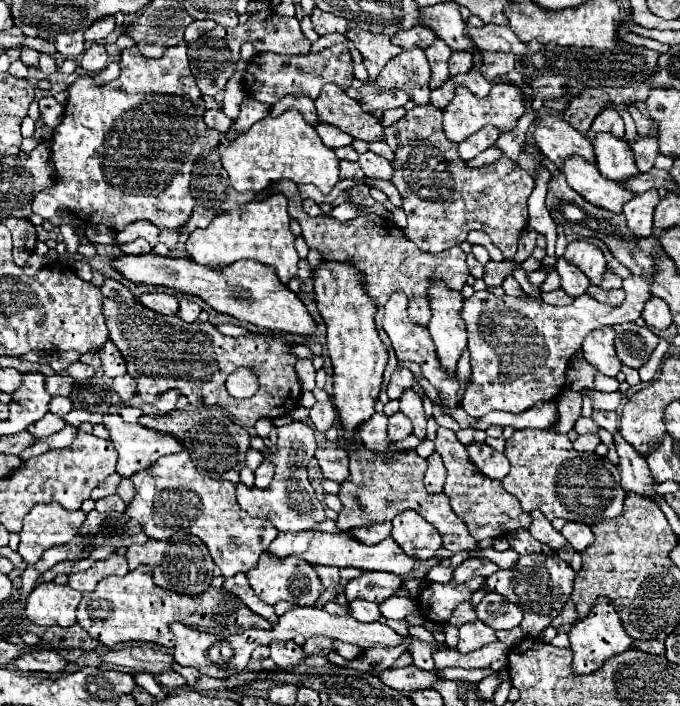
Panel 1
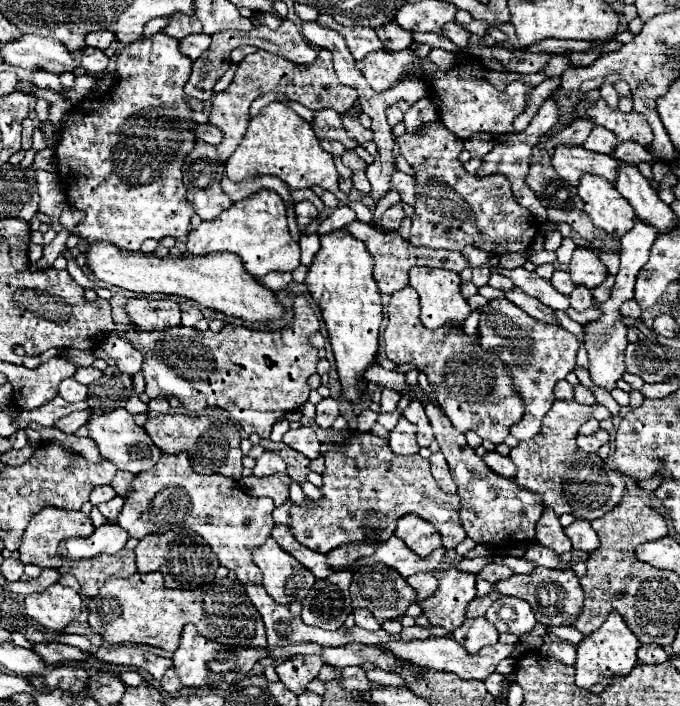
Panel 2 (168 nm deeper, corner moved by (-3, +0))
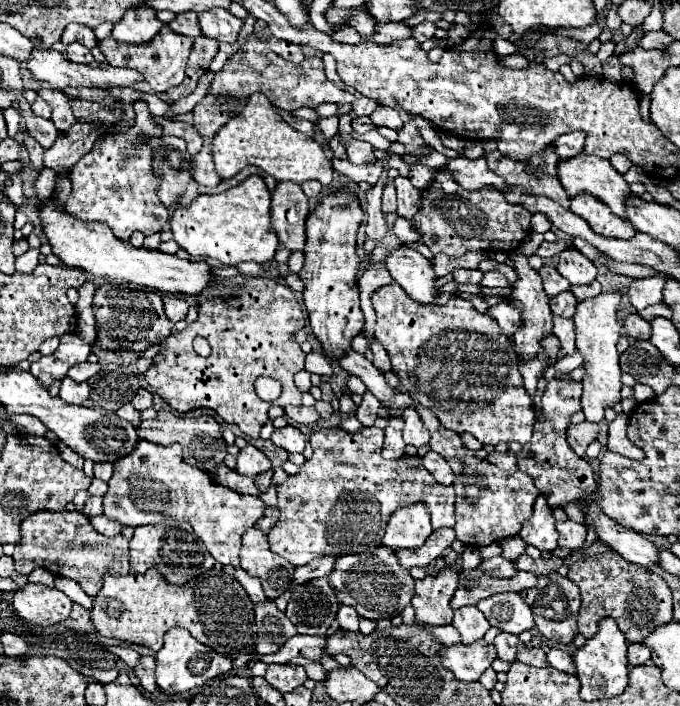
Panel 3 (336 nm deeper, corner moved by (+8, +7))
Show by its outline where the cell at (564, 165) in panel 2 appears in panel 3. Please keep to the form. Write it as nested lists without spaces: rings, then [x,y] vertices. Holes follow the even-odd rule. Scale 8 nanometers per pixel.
[[[583,153],[567,159],[567,161],[559,161],[559,181],[563,185],[563,189],[567,191],[567,195],[573,199],[581,193],[589,193],[593,197],[597,197],[599,201],[603,201],[615,215],[625,219],[625,201],[631,195],[631,189],[627,185],[627,181],[623,179],[623,175],[619,175],[611,163],[607,159],[599,159],[599,157],[585,157]]]

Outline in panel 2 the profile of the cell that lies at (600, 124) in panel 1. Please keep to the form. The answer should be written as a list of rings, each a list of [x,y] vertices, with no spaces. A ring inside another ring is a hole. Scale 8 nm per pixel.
[[[594,126],[590,136],[584,142],[586,150],[594,150],[594,152],[604,152],[604,154],[612,154],[616,150],[616,136],[600,126]]]

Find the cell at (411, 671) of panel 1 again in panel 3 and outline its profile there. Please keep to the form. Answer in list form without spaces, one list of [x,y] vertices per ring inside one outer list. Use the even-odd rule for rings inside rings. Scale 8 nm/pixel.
[[[295,657],[295,659],[289,661],[289,665],[301,665],[307,671],[309,679],[313,679],[313,681],[323,681],[325,673],[327,673],[321,663],[313,663],[313,661],[305,659],[305,657]]]

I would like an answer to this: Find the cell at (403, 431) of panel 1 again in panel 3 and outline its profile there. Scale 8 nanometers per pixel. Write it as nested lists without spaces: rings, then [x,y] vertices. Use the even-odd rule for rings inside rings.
[[[401,417],[389,419],[389,425],[385,429],[385,447],[383,447],[383,457],[385,459],[399,459],[405,453],[406,444],[401,437],[404,428],[404,421]]]

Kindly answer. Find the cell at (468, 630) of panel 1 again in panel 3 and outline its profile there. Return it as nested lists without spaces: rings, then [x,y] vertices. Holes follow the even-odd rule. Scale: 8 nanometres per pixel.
[[[461,607],[455,611],[453,627],[459,631],[463,643],[475,643],[483,639],[491,625],[477,607]]]

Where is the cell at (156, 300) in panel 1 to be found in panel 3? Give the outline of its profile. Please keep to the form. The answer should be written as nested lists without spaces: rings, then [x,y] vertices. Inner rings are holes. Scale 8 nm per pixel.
[[[105,283],[97,287],[93,297],[93,313],[95,313],[95,329],[97,329],[97,345],[101,349],[125,349],[125,351],[145,351],[151,345],[163,343],[169,335],[173,335],[173,323],[165,317],[161,295],[149,289],[133,289]]]

